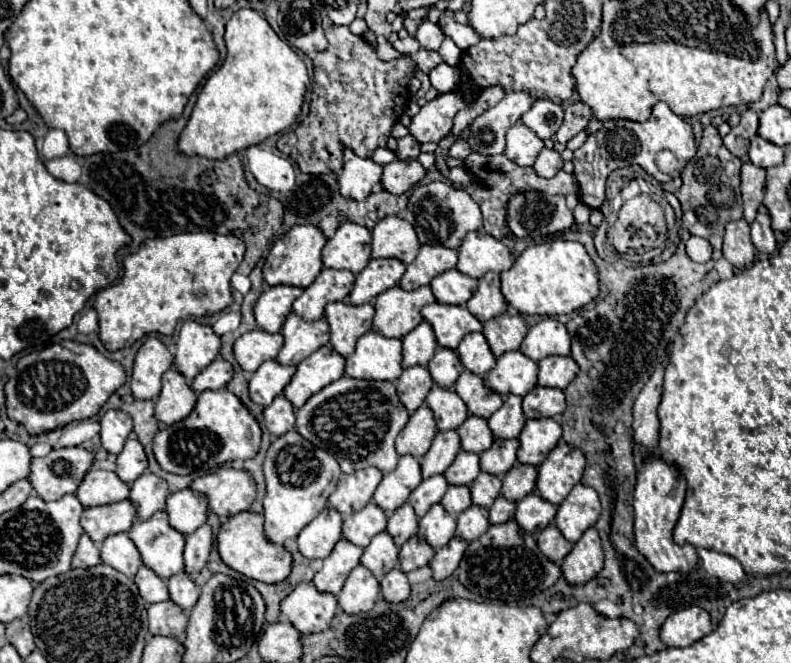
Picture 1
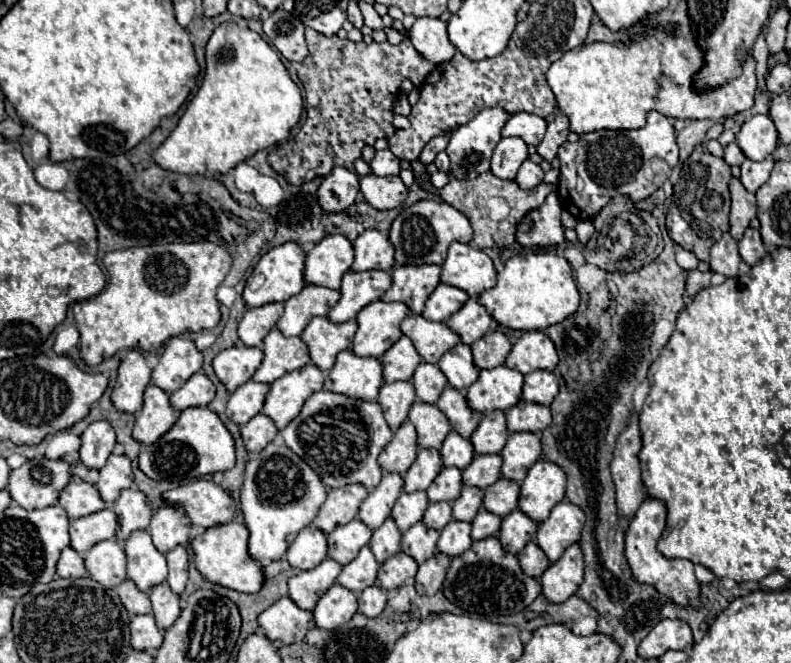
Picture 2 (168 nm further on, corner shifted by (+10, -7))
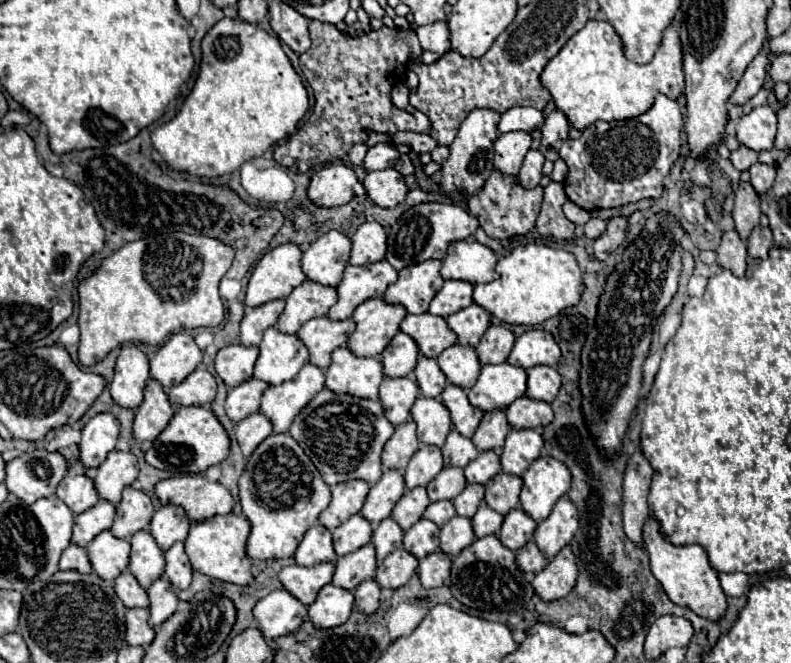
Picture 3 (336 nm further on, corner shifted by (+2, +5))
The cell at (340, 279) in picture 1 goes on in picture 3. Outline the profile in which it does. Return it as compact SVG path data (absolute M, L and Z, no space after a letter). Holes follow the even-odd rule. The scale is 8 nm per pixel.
M305 281L293 289L285 299L285 311L279 317L277 329L281 333L297 333L297 329L313 317L327 315L331 305L337 303L337 291L333 287L323 287L313 281Z

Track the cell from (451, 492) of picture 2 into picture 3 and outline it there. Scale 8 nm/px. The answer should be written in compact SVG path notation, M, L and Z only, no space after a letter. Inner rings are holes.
M447 467L443 469L429 485L427 493L431 501L441 499L455 499L465 489L465 475L461 467Z

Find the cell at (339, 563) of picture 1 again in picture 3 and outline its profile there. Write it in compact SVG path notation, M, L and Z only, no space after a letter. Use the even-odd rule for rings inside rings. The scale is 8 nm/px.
M319 563L313 567L289 565L279 571L279 581L283 589L287 589L295 599L299 599L307 607L315 601L319 589L331 583L333 571L335 571L333 563Z

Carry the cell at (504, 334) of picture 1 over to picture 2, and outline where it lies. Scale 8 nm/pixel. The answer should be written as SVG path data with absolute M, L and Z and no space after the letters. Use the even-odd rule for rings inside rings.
M503 331L487 333L471 345L473 361L479 369L493 369L505 363L505 357L511 351L511 341Z

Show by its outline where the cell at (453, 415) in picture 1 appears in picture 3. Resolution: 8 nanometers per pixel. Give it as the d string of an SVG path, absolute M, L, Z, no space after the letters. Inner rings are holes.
M419 397L411 407L411 417L417 425L417 437L421 443L441 447L451 431L451 417L439 399Z

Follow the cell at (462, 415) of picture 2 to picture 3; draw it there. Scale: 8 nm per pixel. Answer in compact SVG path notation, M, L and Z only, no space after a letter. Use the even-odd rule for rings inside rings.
M455 385L445 387L445 391L441 393L441 401L449 409L453 427L463 437L473 437L473 433L475 433L475 429L477 429L477 425L483 417L483 411L473 407L467 401L467 393L461 387L455 387Z

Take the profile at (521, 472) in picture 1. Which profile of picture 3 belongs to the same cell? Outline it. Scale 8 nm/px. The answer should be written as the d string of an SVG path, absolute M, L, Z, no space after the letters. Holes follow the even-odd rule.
M497 473L485 487L485 503L501 513L507 515L511 509L519 507L519 493L523 487L523 479L507 473Z

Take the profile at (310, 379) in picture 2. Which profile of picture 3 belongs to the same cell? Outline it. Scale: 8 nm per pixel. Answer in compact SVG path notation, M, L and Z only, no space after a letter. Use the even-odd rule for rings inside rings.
M307 363L295 379L267 387L261 397L261 413L269 417L273 433L287 433L295 415L325 387L325 373Z

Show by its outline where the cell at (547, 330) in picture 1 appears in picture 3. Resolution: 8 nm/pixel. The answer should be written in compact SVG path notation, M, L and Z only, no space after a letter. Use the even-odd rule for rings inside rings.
M531 329L523 333L517 341L515 347L507 359L507 363L515 367L529 369L533 365L557 365L561 357L559 345L555 343L553 335L541 329Z

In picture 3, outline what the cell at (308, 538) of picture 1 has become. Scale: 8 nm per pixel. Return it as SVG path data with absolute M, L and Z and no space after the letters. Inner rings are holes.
M317 523L305 533L303 541L295 551L295 561L305 567L337 561L337 553L333 551L333 543L331 543L331 533L321 523Z

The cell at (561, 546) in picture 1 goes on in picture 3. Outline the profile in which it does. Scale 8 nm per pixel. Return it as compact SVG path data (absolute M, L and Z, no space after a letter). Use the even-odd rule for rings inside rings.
M529 541L525 543L517 553L517 567L523 571L523 573L539 573L545 565L547 565L547 559L545 555L539 551L539 547L535 545L535 541Z

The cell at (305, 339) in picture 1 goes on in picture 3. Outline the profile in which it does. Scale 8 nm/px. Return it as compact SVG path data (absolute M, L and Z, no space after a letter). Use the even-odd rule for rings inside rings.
M271 327L259 343L253 377L267 385L281 385L299 373L299 369L307 363L307 357L307 347L295 335L285 335Z

